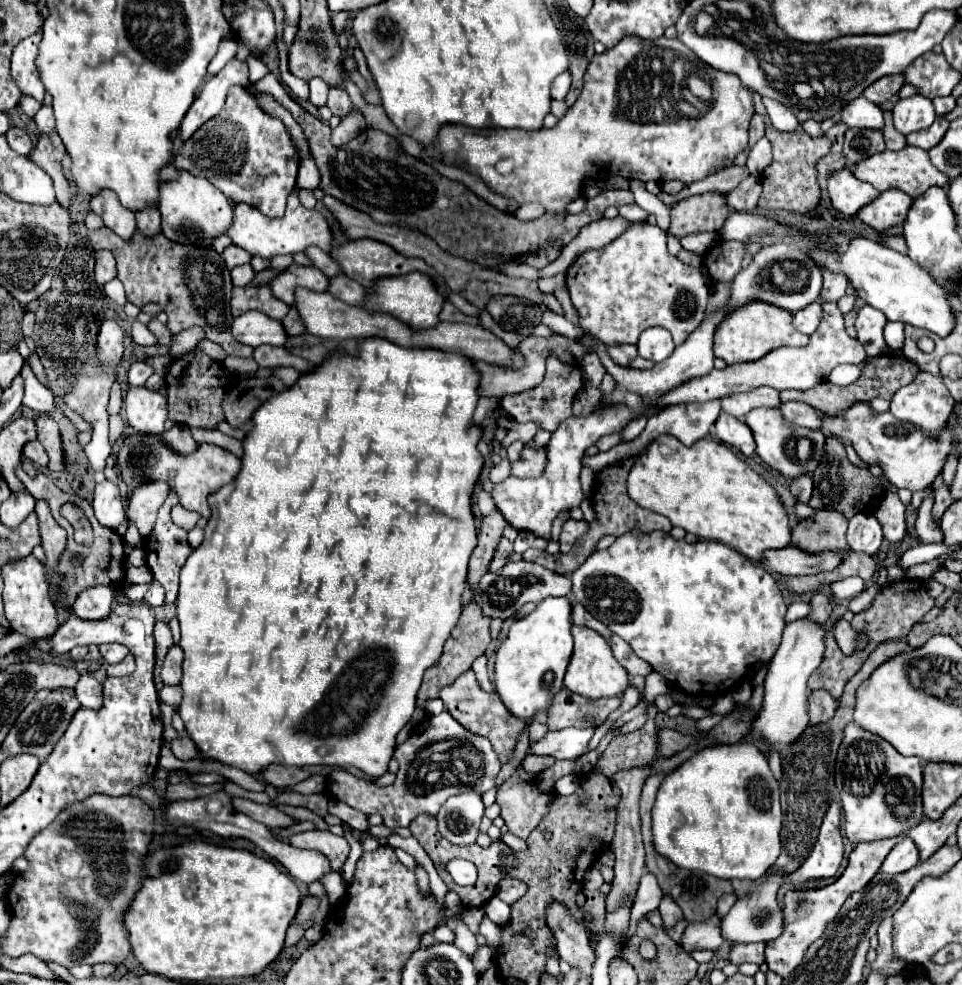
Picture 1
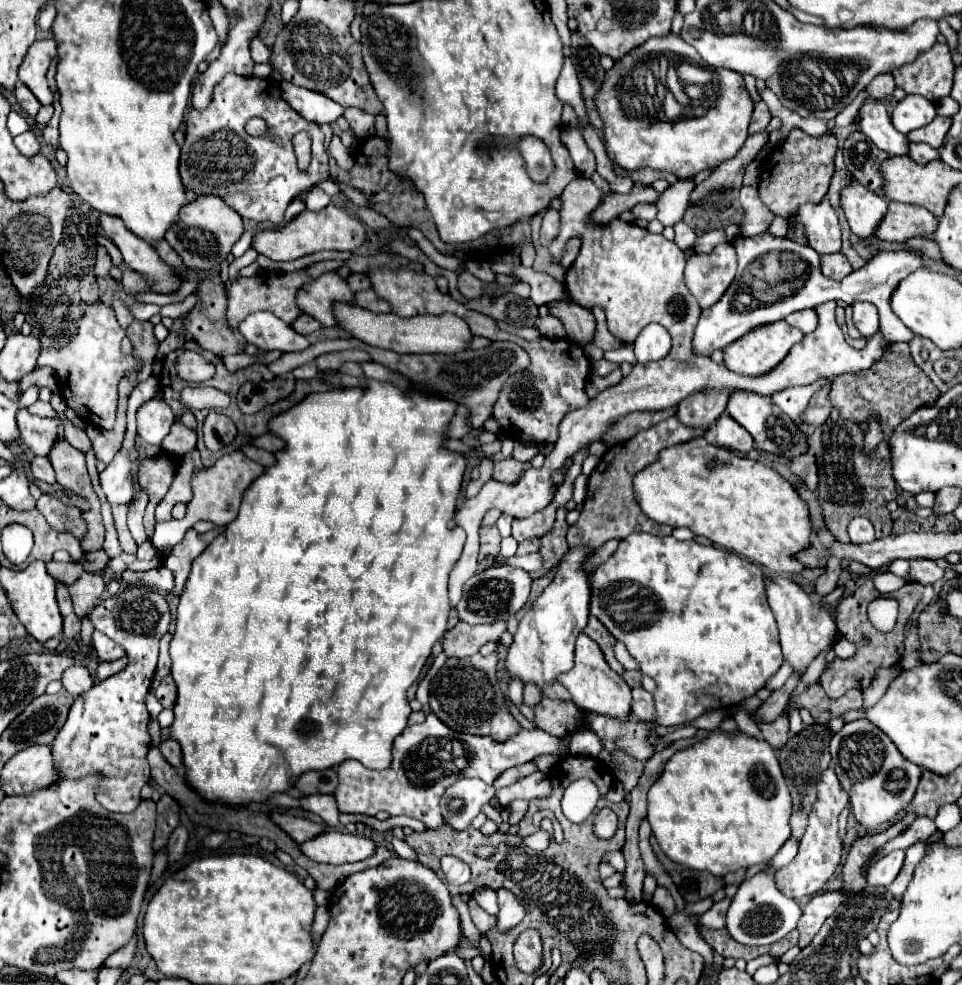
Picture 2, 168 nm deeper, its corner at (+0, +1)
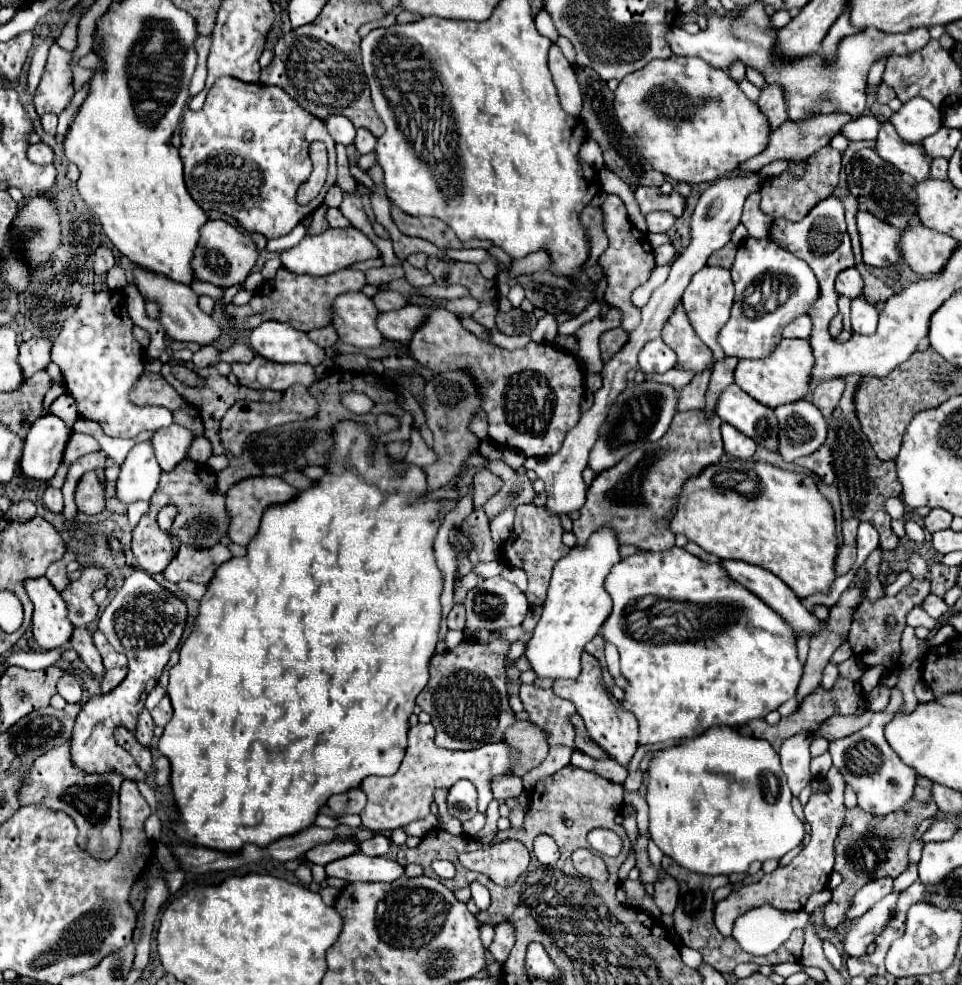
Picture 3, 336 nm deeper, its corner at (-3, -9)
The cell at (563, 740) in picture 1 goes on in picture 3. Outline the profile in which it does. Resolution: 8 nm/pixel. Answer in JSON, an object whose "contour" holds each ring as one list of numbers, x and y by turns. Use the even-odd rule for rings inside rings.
{"contour":[[414,725,408,729,408,747,400,769,392,777,366,777,362,781,362,791,368,795,368,803,362,817,362,827,374,833,390,833,402,825,424,819,430,813,430,803,434,801,434,789,450,787,460,779,468,779,478,789,478,812,485,813,492,801,492,791,488,787,490,779,508,773,508,763,512,751,504,743,488,743,472,751,448,751,434,745,432,725]]}

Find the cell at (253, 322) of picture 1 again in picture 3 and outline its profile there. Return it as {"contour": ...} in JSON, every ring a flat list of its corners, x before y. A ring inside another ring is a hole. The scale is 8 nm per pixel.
{"contour":[[264,321,252,329,250,347,274,363,308,363,318,367,326,359,322,349,312,343,304,331,278,321]]}

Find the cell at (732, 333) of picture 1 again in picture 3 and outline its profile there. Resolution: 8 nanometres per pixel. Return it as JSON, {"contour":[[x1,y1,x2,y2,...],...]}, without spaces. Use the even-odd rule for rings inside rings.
{"contour":[[782,339,776,351,768,355,768,359,742,359,734,373,734,383,744,389,752,399,760,401,762,405,774,409,778,405,796,403,810,395,812,385,812,365,814,355,810,343,804,339]]}

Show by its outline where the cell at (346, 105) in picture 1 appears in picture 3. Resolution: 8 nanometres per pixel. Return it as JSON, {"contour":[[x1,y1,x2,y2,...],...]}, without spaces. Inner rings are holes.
{"contour":[[358,129,358,135,356,135,356,141,354,141,354,147,360,155,366,155,366,153,372,153,374,147,376,147,376,137,370,133,370,131,364,131,364,129]]}

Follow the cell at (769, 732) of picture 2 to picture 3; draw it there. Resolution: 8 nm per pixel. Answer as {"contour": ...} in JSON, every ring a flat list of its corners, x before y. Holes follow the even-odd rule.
{"contour":[[840,677,840,679,836,681,834,689,826,691,826,689,818,687,816,691,812,691,812,693,802,701,802,709,798,709,798,711,796,711,794,715,790,715,790,717,782,717,780,723,778,723,776,727,770,727,764,719,756,719,756,721,748,723,748,727,752,729,754,737,758,737,758,739,766,739,766,741,772,745,774,751,780,751,782,741,794,737,796,733,800,733,800,731,814,733,814,731,816,731,826,719,830,719,832,715,862,715,864,709,866,709,864,697,858,695,858,693,854,691,854,683,848,681,848,679,842,679,842,677],[840,683,842,683,842,685,840,685],[846,685,848,685,848,687,846,687]]}

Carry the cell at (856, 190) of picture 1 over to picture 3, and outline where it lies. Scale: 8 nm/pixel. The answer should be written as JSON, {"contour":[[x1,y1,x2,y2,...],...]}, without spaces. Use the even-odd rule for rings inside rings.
{"contour":[[858,211,858,231,862,241,864,263,870,267,890,267,902,261,900,253,900,231,888,227,888,223,880,223,868,211]]}

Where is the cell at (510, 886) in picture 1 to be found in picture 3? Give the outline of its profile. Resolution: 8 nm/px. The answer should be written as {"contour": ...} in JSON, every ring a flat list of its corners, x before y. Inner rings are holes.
{"contour":[[500,923,500,927,496,927,496,937,494,937,492,945,488,947,488,951,492,953,492,957,498,965,504,965,512,945,514,945,512,927,508,927,508,923]]}

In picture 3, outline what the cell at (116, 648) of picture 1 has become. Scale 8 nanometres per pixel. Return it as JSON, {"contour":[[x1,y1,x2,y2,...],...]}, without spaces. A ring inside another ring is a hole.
{"contour":[[102,631,94,633,94,645,100,651,102,659,104,659,104,667,112,669,112,667,126,667,126,655,114,651,114,647,108,643,108,639,104,637]]}

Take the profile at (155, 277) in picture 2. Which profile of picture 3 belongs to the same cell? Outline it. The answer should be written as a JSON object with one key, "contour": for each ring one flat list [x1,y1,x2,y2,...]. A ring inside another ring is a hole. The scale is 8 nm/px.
{"contour":[[134,269,134,283,138,285,140,293,150,299,156,301,160,305,160,321,166,329,166,333,174,339,174,341,194,341,198,345,212,345,220,339,222,329,218,327,218,323,200,311,198,307,198,293,194,293,190,287,184,285,176,285,176,283,166,283,166,279,160,279,160,275,148,275,148,271,136,271]]}

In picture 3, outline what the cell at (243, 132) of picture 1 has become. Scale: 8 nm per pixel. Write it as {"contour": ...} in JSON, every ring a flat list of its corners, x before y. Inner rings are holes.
{"contour":[[220,77,212,85,212,89,206,95,206,103,200,111,184,111,182,113,182,125,180,125,180,157,184,163,184,179,186,187,192,195,192,199,204,209,204,211,220,211,236,219,236,223,246,229,248,233,260,233,266,239,276,239,286,233,290,233,304,217,308,217,314,209,318,209,324,201,326,191,336,183,336,143,332,141,326,125,316,115,310,115,280,87,266,87,266,85,248,85,244,81,238,81,234,77],[252,131,252,139,246,141,244,133],[322,141,328,147,330,157,330,169,324,187,320,189,318,197,312,199,308,205,296,203,296,191,298,187,308,181,312,173,312,161,308,155,310,143]]}

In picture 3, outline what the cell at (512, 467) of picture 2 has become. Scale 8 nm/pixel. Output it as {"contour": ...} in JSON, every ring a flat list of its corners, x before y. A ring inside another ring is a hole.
{"contour":[[480,469,474,479,472,479,474,491,472,491,472,501,474,507,482,507,498,489,500,489,500,481,496,479,496,475,492,475,488,469]]}

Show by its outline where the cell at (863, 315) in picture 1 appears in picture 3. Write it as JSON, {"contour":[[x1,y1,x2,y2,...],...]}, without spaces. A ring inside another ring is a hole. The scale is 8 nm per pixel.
{"contour":[[856,297,856,299,852,299,850,321,852,321,854,333,872,335,876,331,876,325,878,325,878,311,864,297]]}

